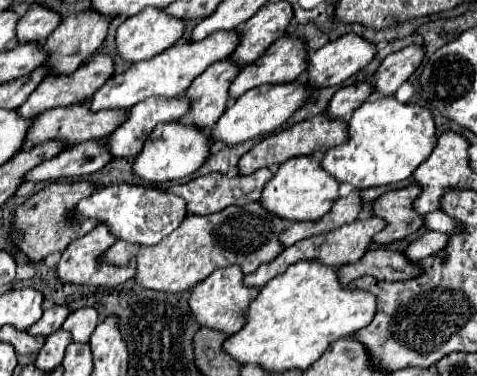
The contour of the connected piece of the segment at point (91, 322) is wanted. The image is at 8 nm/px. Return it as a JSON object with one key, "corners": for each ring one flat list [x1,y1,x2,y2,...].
{"corners":[[80,308,66,318,62,328,72,334,74,342,88,342,96,326,98,326,98,312,94,308]]}

